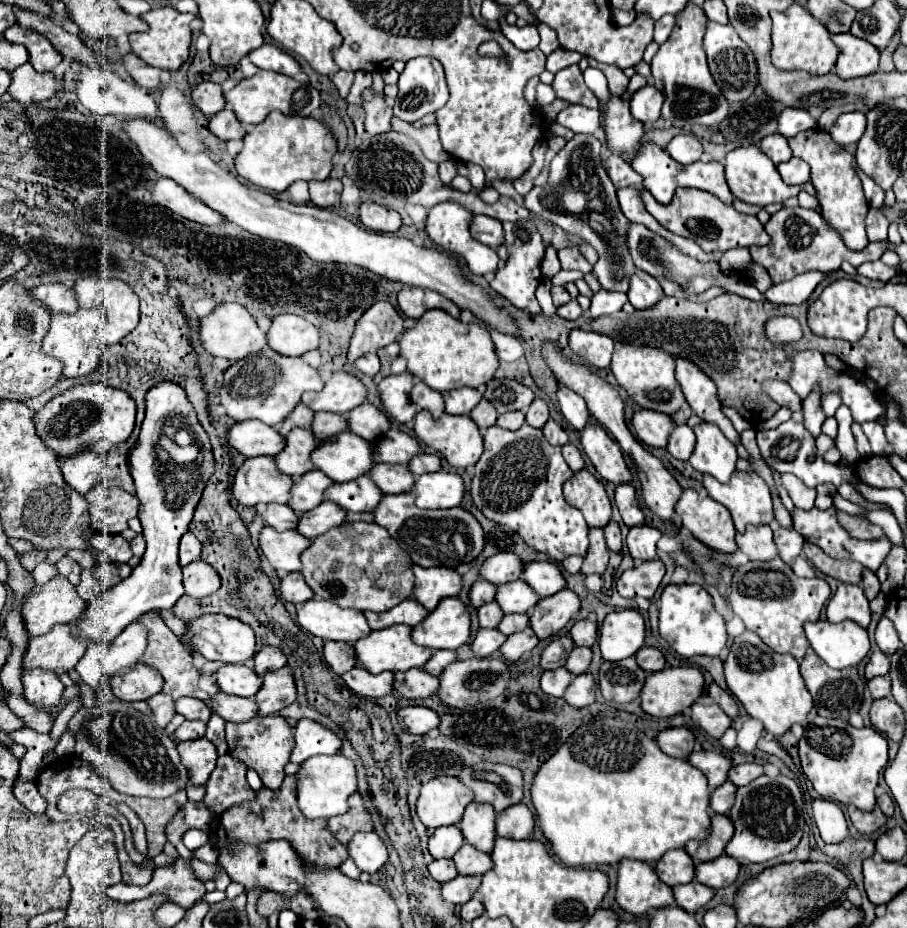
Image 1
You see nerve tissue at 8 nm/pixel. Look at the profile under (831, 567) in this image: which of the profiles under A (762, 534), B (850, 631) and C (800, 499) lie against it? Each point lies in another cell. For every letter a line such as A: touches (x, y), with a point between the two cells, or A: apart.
A: apart
B: apart
C: apart

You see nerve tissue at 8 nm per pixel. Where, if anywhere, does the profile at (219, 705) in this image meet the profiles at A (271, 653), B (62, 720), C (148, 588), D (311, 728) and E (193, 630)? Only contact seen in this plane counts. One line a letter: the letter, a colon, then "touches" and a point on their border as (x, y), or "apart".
A: apart
B: apart
C: apart
D: apart
E: apart

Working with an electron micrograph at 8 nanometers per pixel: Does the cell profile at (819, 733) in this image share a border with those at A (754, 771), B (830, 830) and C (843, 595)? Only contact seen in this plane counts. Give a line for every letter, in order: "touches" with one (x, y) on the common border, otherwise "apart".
A: apart
B: touches (832, 801)
C: apart

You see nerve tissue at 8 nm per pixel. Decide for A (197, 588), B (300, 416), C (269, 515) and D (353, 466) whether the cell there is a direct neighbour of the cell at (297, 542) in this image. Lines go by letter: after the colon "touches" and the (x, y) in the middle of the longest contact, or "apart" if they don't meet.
A: apart
B: apart
C: touches (278, 530)
D: apart

